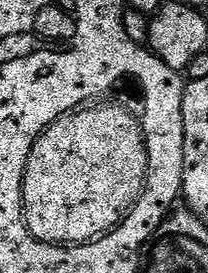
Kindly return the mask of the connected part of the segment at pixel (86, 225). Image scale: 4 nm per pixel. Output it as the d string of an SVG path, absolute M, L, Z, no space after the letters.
M92 103L71 113L65 113L34 143L24 172L24 222L34 239L51 245L81 245L92 249L108 237L116 237L132 213L140 209L140 201L148 197L152 177L148 173L148 159L140 143L140 134L132 118L126 116L121 105Z

